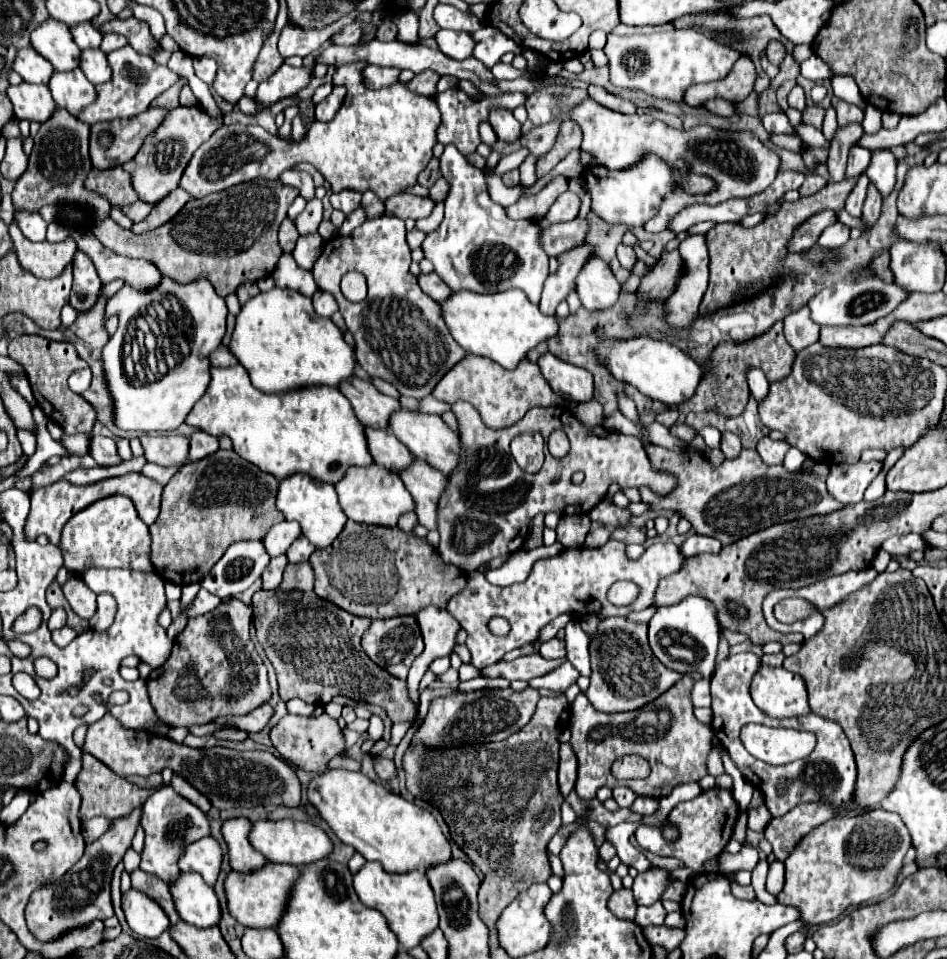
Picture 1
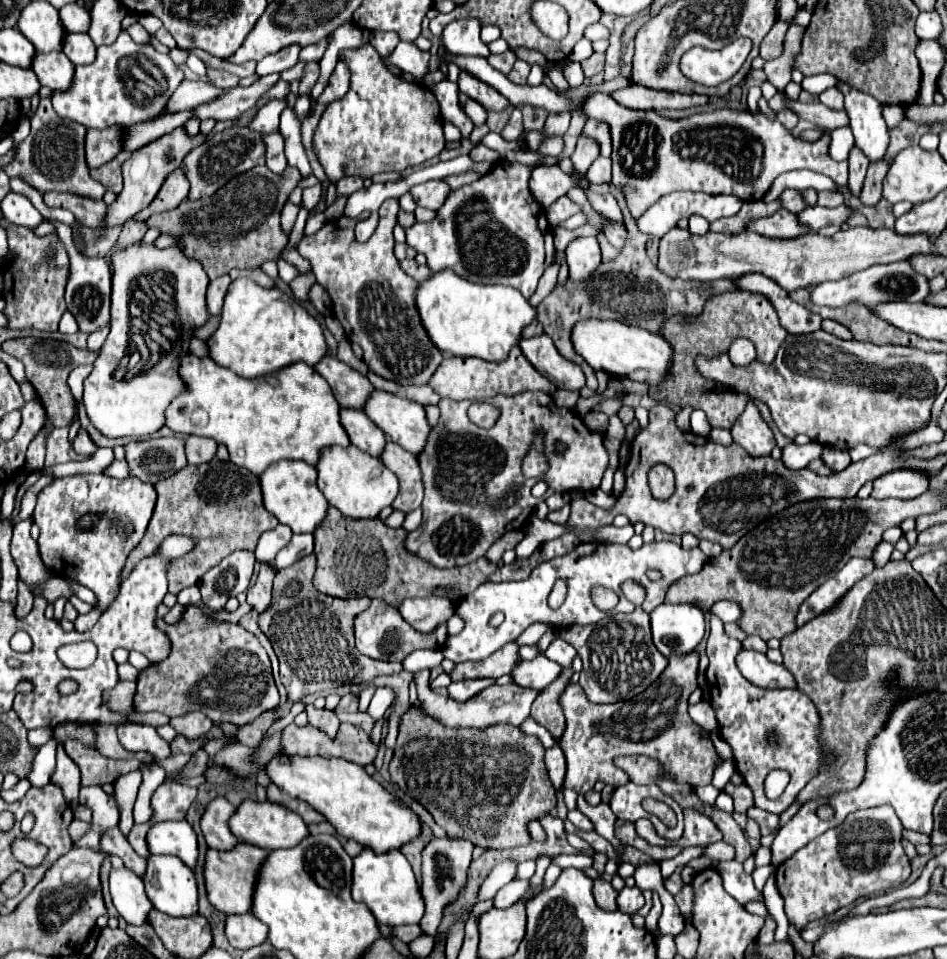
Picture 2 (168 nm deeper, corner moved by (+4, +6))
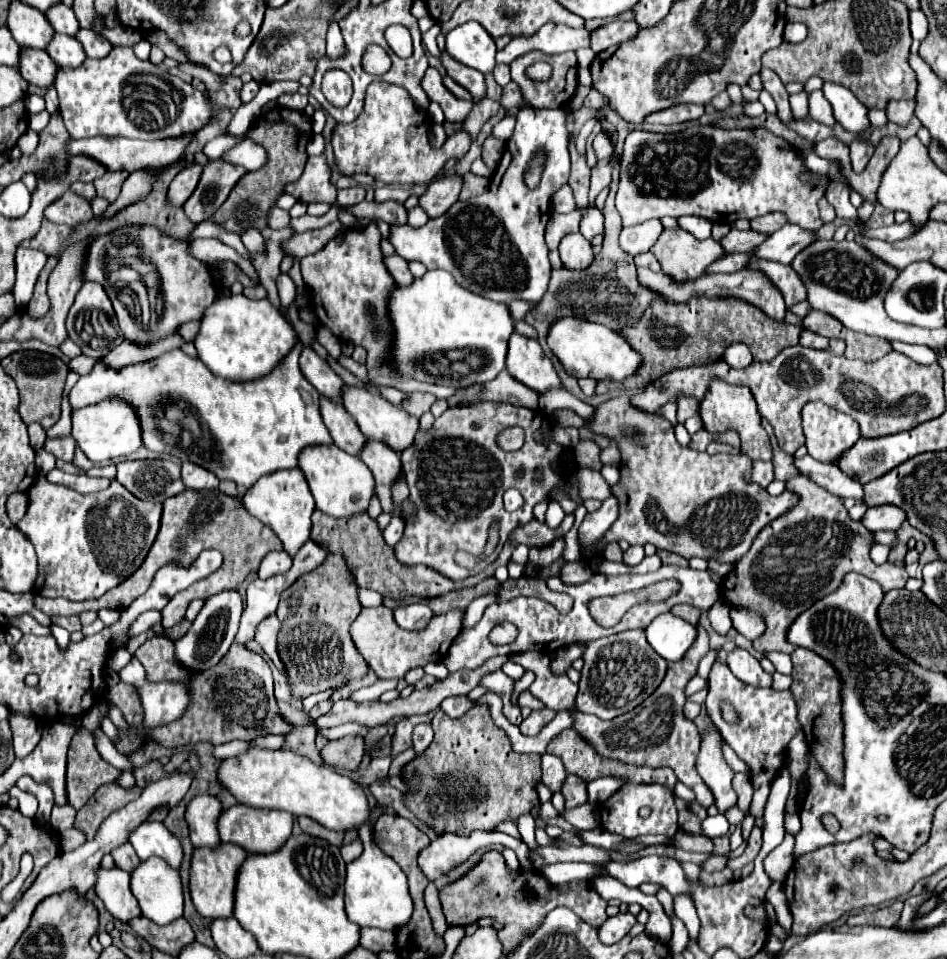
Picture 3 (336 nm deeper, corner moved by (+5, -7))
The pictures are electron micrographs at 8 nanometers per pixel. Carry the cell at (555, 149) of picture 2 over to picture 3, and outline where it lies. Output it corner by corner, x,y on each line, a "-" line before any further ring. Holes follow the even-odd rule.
521,108
517,114
517,124
513,136
505,144
503,158
495,170
495,176
491,178
489,190
481,196
475,196
467,202
453,204
443,216
429,218
429,222
421,228
413,228
409,224
405,226
391,226
389,228
389,242
393,244
395,252
405,258
407,262
419,260
427,266
427,270
447,270
457,278
457,282
489,300
505,302
511,300
527,300
527,302
539,302
547,290
549,284
549,272
551,264
547,258
547,244
545,244
545,226
551,212
551,198
553,194
567,184
569,178
569,130
567,130
567,112
565,110
527,110
-
547,148
547,168
543,174
543,180
539,188
529,190
523,182
525,164
533,158
535,150

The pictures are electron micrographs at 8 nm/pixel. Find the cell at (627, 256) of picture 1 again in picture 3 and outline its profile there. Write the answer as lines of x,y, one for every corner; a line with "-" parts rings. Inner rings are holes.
583,208
583,222
581,222
581,234
591,240
595,234
605,232
603,228
603,214
597,208

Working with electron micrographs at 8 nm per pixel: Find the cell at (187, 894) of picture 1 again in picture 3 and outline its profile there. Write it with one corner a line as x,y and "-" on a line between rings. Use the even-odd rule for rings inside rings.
149,858
131,872
131,892
141,906
141,914
157,924
169,924
183,916
183,888
179,872
161,858

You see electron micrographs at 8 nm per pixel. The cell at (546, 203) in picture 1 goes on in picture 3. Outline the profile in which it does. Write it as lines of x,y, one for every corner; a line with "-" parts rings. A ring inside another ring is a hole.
605,132
597,134
595,140
593,140
593,148
595,148
595,154
599,160
605,160
607,156
613,154
613,140
611,136
605,136

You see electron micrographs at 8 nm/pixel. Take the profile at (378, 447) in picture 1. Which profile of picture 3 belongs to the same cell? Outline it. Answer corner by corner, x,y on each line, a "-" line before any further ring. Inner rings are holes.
321,398
319,412
323,416
323,422
333,438
333,444
341,450
357,456
361,448
365,446
365,436
361,434
359,426
353,422
351,414
343,408
341,402
329,402
329,398

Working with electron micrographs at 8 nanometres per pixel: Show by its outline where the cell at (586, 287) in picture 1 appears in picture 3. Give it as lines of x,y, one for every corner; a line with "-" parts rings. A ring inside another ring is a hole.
567,234
559,242
559,254
561,262
569,270
585,270
593,262
591,242
583,238
583,234

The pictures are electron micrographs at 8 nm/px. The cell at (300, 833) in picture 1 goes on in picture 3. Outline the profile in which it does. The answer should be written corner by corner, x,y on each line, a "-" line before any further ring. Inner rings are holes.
235,804
227,810
223,810
217,820
217,830
219,830
221,840
239,844
241,848
245,848
251,854
267,854
267,852
281,848
285,844
285,840
291,836
291,828
293,828
293,816
289,816
289,812
259,810
259,808
251,808
245,804

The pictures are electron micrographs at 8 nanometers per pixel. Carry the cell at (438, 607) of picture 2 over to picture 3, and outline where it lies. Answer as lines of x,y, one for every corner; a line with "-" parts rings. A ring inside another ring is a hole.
407,604
395,608
393,618
403,630
423,630
433,618
433,612
425,604

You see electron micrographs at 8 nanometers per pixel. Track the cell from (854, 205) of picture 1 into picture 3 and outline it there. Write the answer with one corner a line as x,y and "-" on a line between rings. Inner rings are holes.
855,138
853,142
851,142
851,164
853,164
853,170
855,172
861,172
861,170
865,170
865,166
867,166
867,162
871,160
871,156
873,156
873,144
869,144
869,142
865,142
863,138

